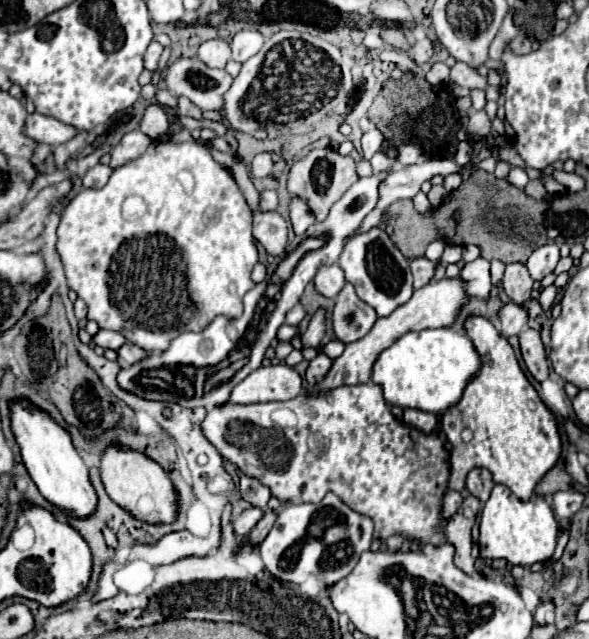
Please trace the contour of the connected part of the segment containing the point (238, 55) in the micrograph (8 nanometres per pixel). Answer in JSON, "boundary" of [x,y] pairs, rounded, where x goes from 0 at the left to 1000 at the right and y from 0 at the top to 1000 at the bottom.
{"boundary":[[[424,47],[404,50],[394,63],[394,94],[407,100],[418,97],[445,75],[445,69],[448,69],[448,56],[441,50],[424,50]]]}

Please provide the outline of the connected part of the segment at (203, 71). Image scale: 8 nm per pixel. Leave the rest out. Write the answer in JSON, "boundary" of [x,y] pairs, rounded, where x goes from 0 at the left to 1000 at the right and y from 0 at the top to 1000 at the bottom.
{"boundary":[[[309,88],[282,106],[282,131],[295,150],[312,150],[343,172],[377,172],[377,147],[390,138],[394,119],[353,106],[333,88]]]}

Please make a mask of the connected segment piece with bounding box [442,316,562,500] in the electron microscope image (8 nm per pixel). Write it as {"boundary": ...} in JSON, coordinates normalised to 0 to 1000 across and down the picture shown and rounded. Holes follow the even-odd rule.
{"boundary":[[[795,495],[788,504],[788,513],[791,513],[795,529],[805,535],[805,545],[812,548],[815,579],[791,601],[784,623],[750,648],[750,673],[771,698],[764,707],[761,764],[784,770],[788,754],[791,754],[791,742],[801,732],[825,732],[835,739],[839,754],[862,761],[883,782],[896,782],[910,764],[910,754],[944,726],[944,720],[951,714],[954,692],[951,692],[944,657],[941,657],[937,645],[924,635],[924,629],[917,626],[917,620],[910,617],[910,610],[903,607],[903,601],[890,588],[890,582],[883,579],[883,570],[873,557],[869,541],[862,538],[859,529],[849,526],[849,520],[839,513],[839,507],[822,495]],[[788,670],[795,670],[805,679],[801,692],[784,692],[781,679]]]}

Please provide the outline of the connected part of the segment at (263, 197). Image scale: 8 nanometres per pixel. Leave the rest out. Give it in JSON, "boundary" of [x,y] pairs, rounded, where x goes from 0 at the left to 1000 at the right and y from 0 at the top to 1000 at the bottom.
{"boundary":[[[448,297],[441,304],[441,329],[469,329],[469,322],[472,322],[469,297]]]}

